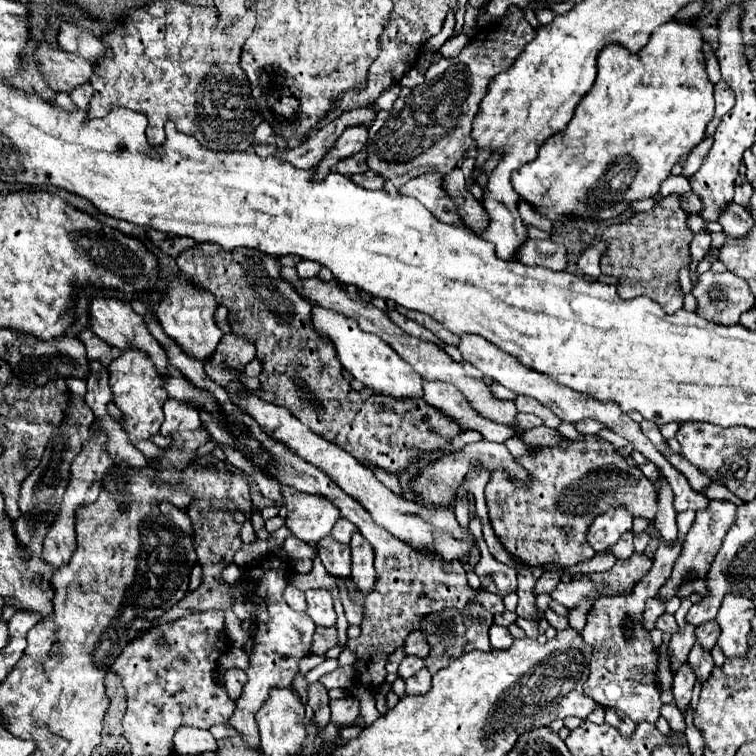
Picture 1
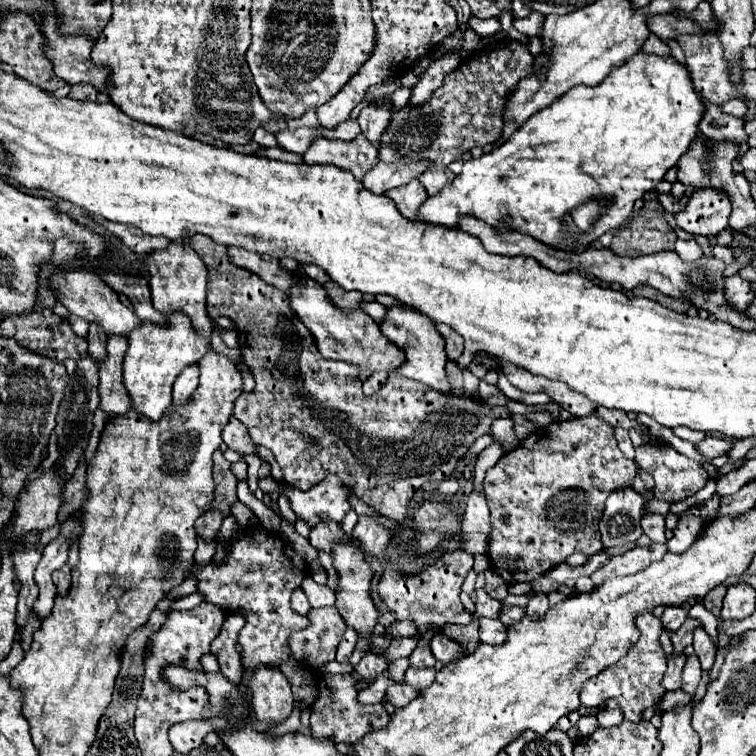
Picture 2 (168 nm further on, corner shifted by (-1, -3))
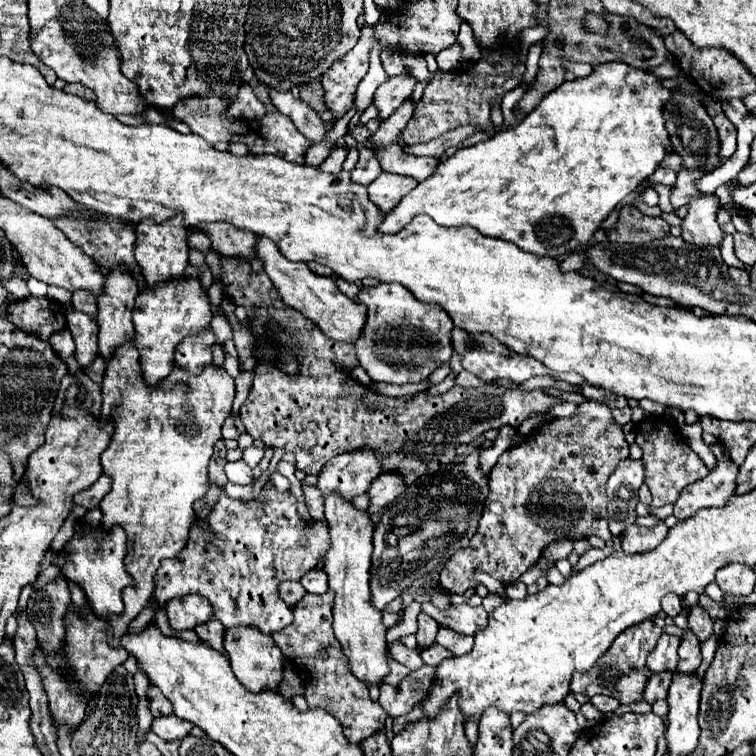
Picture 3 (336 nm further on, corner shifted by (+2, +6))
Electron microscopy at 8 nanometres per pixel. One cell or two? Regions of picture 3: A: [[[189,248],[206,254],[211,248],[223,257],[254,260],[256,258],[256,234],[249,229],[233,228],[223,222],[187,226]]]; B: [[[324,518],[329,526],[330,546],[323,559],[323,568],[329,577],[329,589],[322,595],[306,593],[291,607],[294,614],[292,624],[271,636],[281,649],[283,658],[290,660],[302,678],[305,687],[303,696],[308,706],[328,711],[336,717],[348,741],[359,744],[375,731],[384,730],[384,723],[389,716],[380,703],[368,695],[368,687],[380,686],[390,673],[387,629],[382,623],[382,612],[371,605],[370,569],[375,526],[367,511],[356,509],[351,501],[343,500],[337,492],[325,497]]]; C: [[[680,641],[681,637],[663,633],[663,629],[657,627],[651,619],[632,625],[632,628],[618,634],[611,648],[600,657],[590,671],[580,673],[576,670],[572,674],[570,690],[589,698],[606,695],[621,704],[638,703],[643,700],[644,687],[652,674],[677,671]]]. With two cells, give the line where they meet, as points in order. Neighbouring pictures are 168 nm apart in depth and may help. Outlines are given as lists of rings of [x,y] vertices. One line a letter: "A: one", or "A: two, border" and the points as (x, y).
A: two, border (188, 231), (198, 229), (203, 232), (208, 238), (211, 247)
B: two, border (329, 588), (334, 593), (332, 603), (333, 635), (347, 658), (351, 672), (368, 686)
C: two, border (663, 633), (647, 654), (646, 666), (653, 673)

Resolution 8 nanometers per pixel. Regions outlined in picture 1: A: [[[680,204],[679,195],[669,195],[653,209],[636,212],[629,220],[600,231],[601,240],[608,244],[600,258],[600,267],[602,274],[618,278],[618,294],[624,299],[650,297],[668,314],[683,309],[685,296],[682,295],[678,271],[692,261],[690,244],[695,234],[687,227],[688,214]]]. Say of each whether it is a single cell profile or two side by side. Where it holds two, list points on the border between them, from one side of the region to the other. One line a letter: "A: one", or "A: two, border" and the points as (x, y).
A: one

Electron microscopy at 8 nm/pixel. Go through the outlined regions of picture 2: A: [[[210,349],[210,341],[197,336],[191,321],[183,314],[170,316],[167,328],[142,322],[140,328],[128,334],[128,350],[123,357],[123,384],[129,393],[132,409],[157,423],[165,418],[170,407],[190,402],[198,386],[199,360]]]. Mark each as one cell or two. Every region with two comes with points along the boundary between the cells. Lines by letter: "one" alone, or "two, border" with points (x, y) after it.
A: two, border (197, 363), (188, 365), (175, 378), (171, 386), (171, 403), (173, 405)

